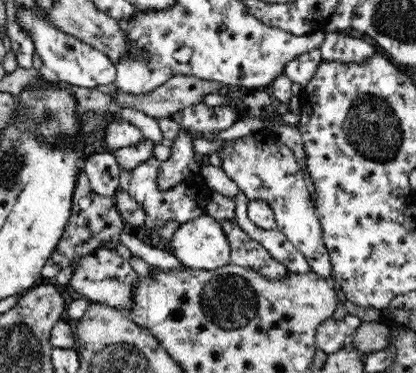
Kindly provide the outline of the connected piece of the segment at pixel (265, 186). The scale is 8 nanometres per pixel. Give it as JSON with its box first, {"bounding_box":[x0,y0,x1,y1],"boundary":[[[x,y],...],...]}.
{"bounding_box":[214,127,333,278],"boundary":[[[264,127],[257,134],[226,141],[224,147],[214,149],[214,154],[220,156],[220,168],[249,201],[264,201],[270,206],[277,227],[306,256],[313,273],[324,278],[333,275],[317,205],[308,192],[308,179],[302,174],[294,153],[280,140],[279,133]]]}

